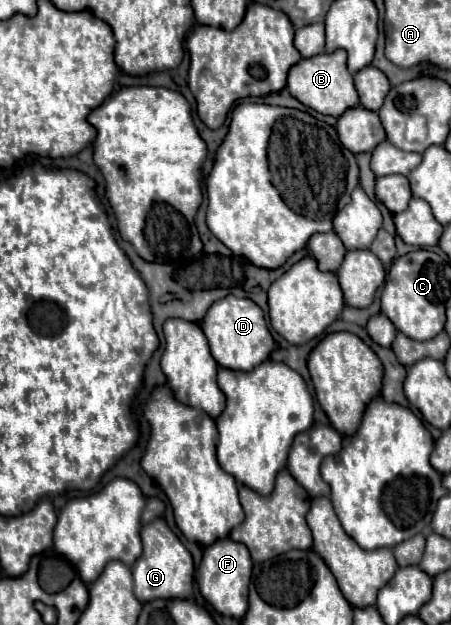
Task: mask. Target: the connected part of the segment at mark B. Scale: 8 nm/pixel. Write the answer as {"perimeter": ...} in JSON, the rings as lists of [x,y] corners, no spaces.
{"perimeter":[[[336,49],[334,53],[314,55],[310,59],[302,59],[296,65],[292,65],[286,87],[292,93],[292,97],[296,97],[300,103],[312,107],[322,115],[340,117],[346,109],[358,105],[358,93],[354,89],[352,75],[346,67],[346,51],[342,49]]]}

